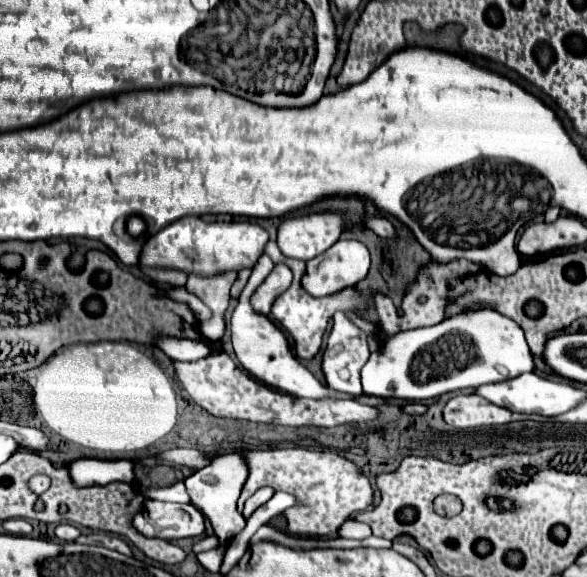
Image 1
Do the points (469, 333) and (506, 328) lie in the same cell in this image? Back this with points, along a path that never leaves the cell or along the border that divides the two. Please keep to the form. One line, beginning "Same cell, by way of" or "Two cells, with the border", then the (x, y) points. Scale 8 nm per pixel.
Same cell, by way of (487, 331)

